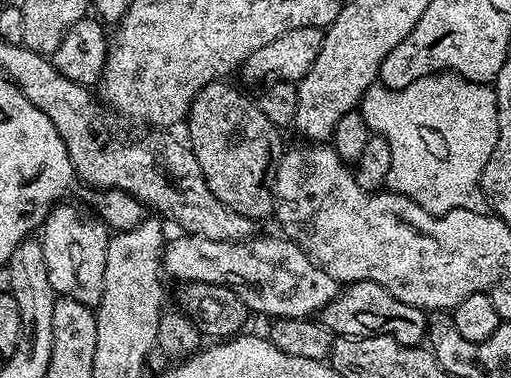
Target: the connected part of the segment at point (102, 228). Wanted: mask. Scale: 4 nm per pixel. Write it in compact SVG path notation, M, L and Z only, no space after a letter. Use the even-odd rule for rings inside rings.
M58 204L50 210L43 223L45 235L39 238L43 260L47 260L47 276L51 280L51 288L58 295L96 307L105 287L103 272L107 272L107 248L111 231L100 217L94 216L88 209L85 211L77 206L65 205Z

